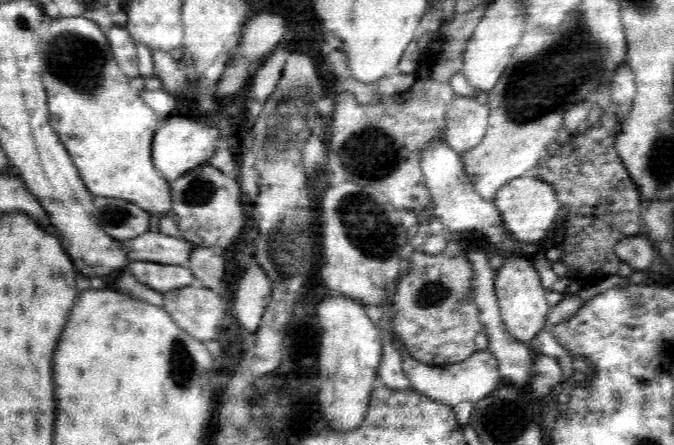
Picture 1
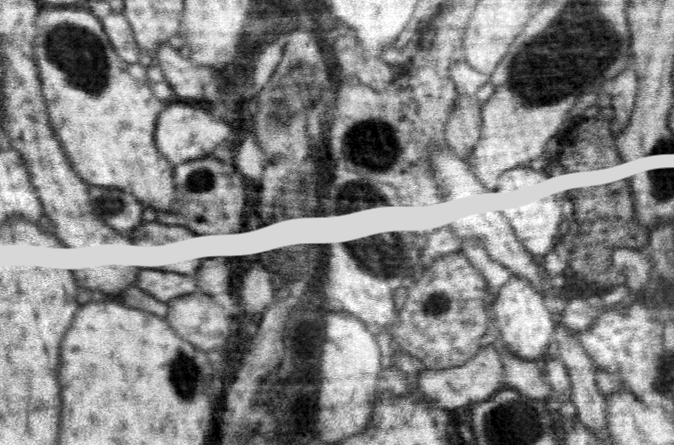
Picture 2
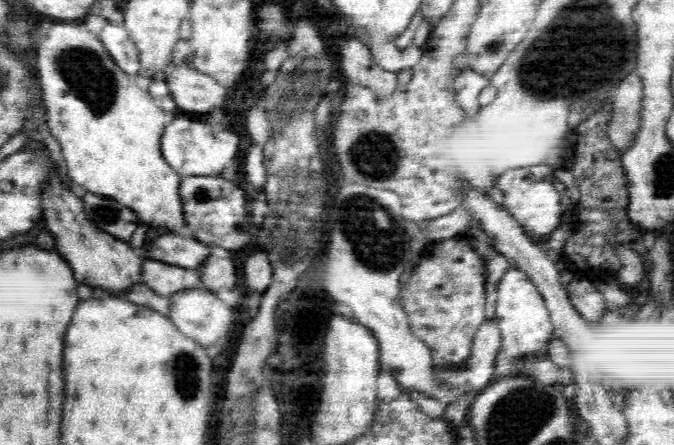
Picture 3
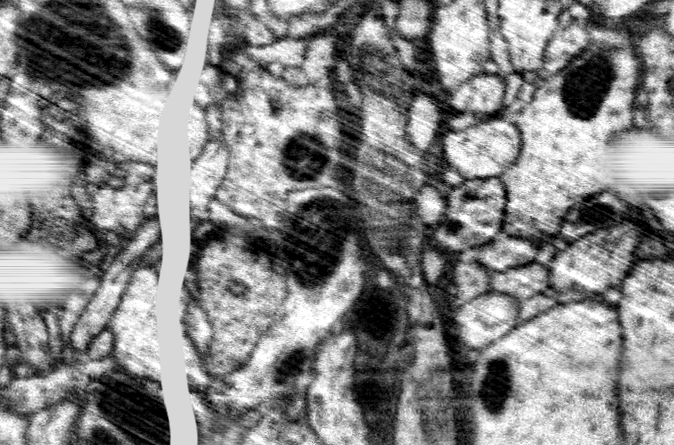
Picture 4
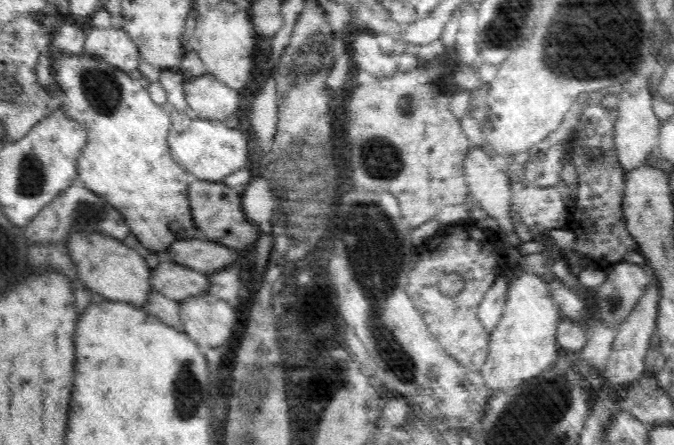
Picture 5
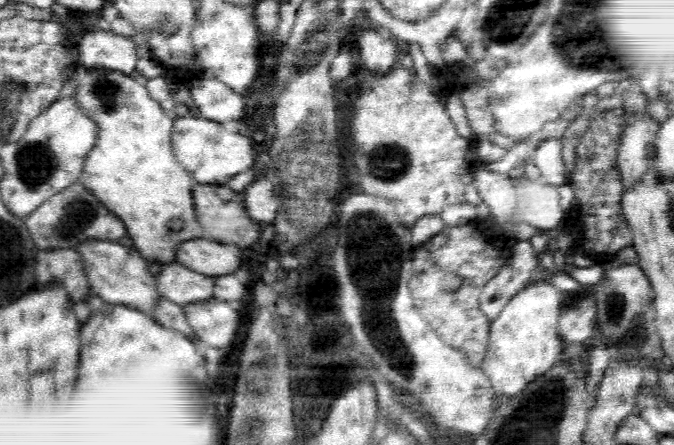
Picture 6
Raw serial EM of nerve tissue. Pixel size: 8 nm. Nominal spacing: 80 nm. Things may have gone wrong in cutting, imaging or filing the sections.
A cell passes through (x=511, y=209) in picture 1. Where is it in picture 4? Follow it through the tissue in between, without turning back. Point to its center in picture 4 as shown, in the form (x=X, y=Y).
(x=117, y=207)

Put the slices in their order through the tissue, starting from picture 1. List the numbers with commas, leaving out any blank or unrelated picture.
1, 2, 3, 4, 5, 6

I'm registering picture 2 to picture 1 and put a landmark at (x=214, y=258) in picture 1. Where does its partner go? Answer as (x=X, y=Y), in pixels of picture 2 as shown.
(x=215, y=266)

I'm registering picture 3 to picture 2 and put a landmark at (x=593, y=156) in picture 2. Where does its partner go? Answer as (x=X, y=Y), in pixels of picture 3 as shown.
(x=594, y=162)

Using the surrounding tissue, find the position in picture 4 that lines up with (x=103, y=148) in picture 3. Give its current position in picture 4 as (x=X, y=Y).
(x=583, y=149)

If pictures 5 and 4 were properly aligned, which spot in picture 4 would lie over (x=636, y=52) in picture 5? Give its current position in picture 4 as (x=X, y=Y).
(x=24, y=51)

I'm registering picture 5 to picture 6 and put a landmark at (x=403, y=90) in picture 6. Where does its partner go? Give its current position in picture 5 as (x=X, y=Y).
(x=403, y=90)

